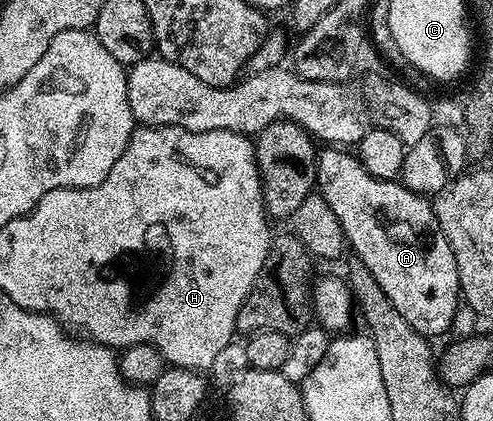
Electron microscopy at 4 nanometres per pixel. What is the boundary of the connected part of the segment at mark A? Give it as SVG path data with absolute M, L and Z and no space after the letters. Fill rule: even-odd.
M325 148L318 153L316 189L323 196L323 200L327 200L327 204L331 204L331 212L335 212L335 216L339 216L339 224L345 233L348 249L354 250L357 253L354 254L356 261L362 262L367 268L367 272L371 272L371 276L375 276L375 280L379 283L379 288L383 288L387 300L391 300L391 304L395 304L395 312L399 312L399 316L403 316L403 320L407 320L407 324L411 324L411 328L415 328L415 332L425 335L430 340L436 340L440 334L447 333L452 328L453 321L457 318L457 302L459 306L461 285L459 284L459 272L455 264L455 256L451 252L451 244L447 240L447 236L441 231L437 217L433 215L430 199L409 190L400 181L371 176L363 168L363 164L357 158L356 153L345 148Z

